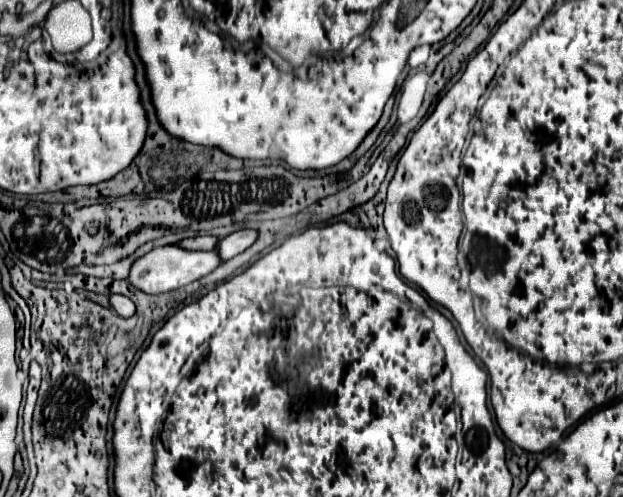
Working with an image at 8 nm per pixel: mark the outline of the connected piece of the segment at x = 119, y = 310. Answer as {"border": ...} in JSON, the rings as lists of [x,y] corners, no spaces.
{"border":[[[112,294],[110,296],[110,302],[112,302],[112,308],[114,308],[114,312],[120,316],[120,318],[128,319],[134,312],[136,312],[136,308],[134,308],[134,302],[130,300],[130,298],[126,298],[126,296],[120,296],[120,294]]]}

